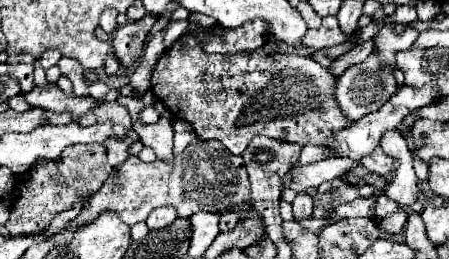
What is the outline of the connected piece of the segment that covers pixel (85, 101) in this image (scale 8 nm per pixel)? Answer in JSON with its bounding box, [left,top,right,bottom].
[26,84,96,120]

